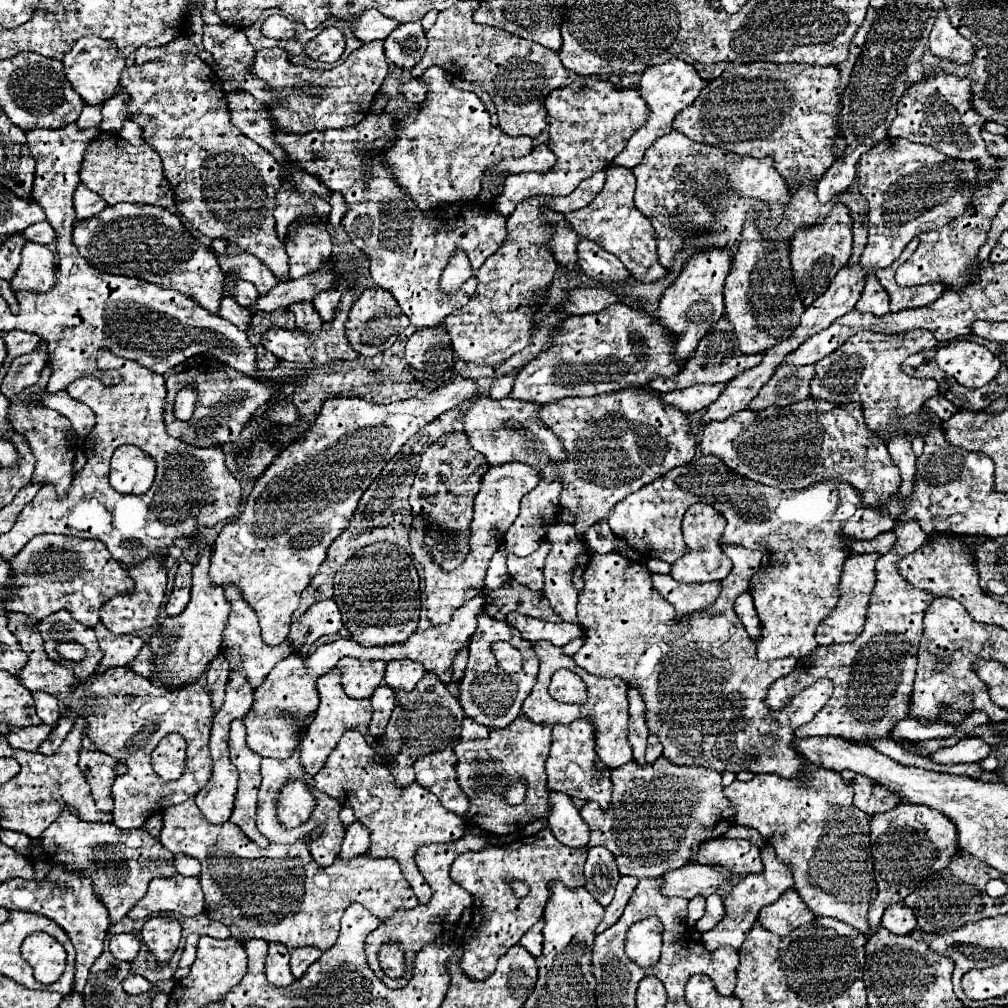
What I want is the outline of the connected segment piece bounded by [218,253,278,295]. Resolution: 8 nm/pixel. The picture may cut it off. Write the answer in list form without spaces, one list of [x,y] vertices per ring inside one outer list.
[[[240,253],[240,255],[218,257],[218,259],[220,259],[220,267],[224,273],[234,273],[244,281],[254,283],[260,295],[270,293],[270,289],[276,287],[276,283],[278,283],[274,273],[258,257]]]

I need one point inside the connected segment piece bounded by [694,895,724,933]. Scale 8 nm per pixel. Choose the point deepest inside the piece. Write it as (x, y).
(714, 912)

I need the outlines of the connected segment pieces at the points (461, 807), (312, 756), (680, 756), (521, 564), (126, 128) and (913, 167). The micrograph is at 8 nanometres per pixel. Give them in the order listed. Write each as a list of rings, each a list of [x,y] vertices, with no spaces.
[[[452,747],[420,757],[414,763],[414,771],[416,783],[432,791],[446,809],[460,817],[466,813],[468,799],[456,783],[456,755],[452,753]]]
[[[332,669],[330,673],[322,675],[316,685],[318,685],[318,693],[320,693],[320,705],[316,709],[312,723],[304,731],[302,741],[300,741],[300,763],[308,775],[316,775],[320,771],[326,757],[338,745],[338,741],[346,729],[356,729],[360,733],[366,733],[370,717],[372,717],[372,705],[368,699],[356,701],[344,693],[344,689],[340,685],[340,671],[338,669]]]
[[[726,545],[724,547],[724,553],[732,559],[734,567],[730,571],[730,575],[722,581],[722,591],[716,599],[716,603],[708,609],[708,611],[702,611],[700,615],[692,613],[688,617],[684,617],[682,621],[676,621],[676,613],[672,609],[672,605],[668,601],[664,601],[664,597],[660,597],[660,593],[656,593],[652,589],[652,581],[650,581],[650,573],[648,569],[644,569],[644,565],[640,565],[638,561],[630,559],[630,557],[624,557],[624,555],[618,555],[618,553],[606,553],[606,555],[592,555],[590,563],[588,563],[588,569],[584,571],[584,589],[580,591],[580,597],[578,597],[578,625],[582,629],[582,637],[584,637],[584,645],[578,649],[576,653],[576,665],[582,667],[584,671],[596,675],[596,677],[622,677],[630,687],[636,685],[636,689],[640,689],[640,695],[644,697],[644,705],[648,705],[648,713],[646,713],[646,721],[648,721],[648,729],[650,733],[658,735],[662,745],[664,745],[664,757],[668,761],[672,761],[674,765],[696,765],[696,767],[708,767],[708,769],[716,769],[716,771],[750,771],[754,775],[758,773],[774,773],[778,777],[786,777],[786,779],[796,779],[796,777],[802,777],[804,775],[804,765],[806,765],[806,759],[794,749],[794,731],[798,729],[798,725],[804,725],[808,721],[812,721],[816,717],[816,713],[826,705],[828,697],[832,695],[832,683],[828,679],[820,679],[816,681],[814,685],[806,687],[800,695],[796,695],[784,709],[780,711],[770,711],[766,705],[764,705],[764,695],[768,691],[768,687],[778,679],[778,677],[784,677],[788,675],[794,665],[796,665],[796,659],[794,657],[786,657],[786,659],[776,659],[776,661],[770,661],[770,663],[760,663],[756,659],[756,641],[752,637],[748,637],[742,621],[736,617],[734,613],[734,599],[744,593],[748,589],[748,583],[752,579],[752,575],[758,571],[760,567],[760,557],[762,553],[760,551],[752,551],[752,549],[744,549],[744,547],[734,547],[734,545]]]
[[[544,541],[540,545],[540,551],[532,553],[532,557],[516,557],[516,555],[508,555],[508,571],[510,577],[522,585],[526,585],[532,591],[542,591],[542,567],[544,567],[544,557],[550,551],[548,541]]]
[[[126,121],[122,125],[122,129],[118,131],[120,137],[124,137],[128,143],[132,145],[144,145],[144,131],[140,129],[140,125],[136,125],[134,121]]]
[[[886,137],[864,153],[858,163],[858,183],[860,193],[868,199],[870,229],[866,249],[858,263],[866,269],[866,277],[876,275],[876,269],[892,265],[920,233],[940,229],[968,211],[972,193],[980,189],[980,175],[982,169],[976,161],[952,159],[932,145],[910,143],[896,137]]]

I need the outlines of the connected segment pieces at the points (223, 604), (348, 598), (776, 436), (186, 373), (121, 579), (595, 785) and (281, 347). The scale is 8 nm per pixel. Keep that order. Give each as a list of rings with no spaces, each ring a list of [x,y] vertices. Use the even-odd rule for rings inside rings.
[[[176,539],[176,547],[188,549],[188,547],[198,547],[200,559],[194,565],[194,581],[192,581],[192,599],[188,607],[176,615],[166,619],[158,631],[154,631],[150,639],[150,649],[156,657],[156,663],[160,665],[160,673],[152,677],[150,681],[158,687],[168,687],[176,689],[182,685],[194,683],[206,665],[220,653],[220,639],[224,625],[228,623],[228,613],[230,613],[230,601],[224,595],[222,587],[216,587],[210,583],[208,577],[208,567],[210,567],[210,549],[206,543],[196,543],[194,539]]]
[[[376,543],[358,551],[334,575],[334,601],[342,611],[342,621],[348,627],[352,639],[356,639],[360,645],[404,643],[418,629],[418,615],[420,615],[418,573],[410,555],[402,547],[392,543]]]
[[[812,397],[788,405],[788,407],[768,407],[764,411],[740,411],[726,421],[710,421],[698,445],[700,455],[714,455],[728,465],[728,469],[740,473],[742,477],[754,479],[762,485],[772,485],[778,489],[802,489],[818,481],[844,481],[858,489],[862,497],[862,507],[882,507],[900,487],[900,471],[892,463],[886,443],[880,435],[872,433],[862,417],[860,405],[832,405],[828,401],[814,401]]]
[[[206,359],[204,363],[188,367],[180,373],[176,373],[176,371],[168,373],[166,387],[168,387],[168,397],[166,397],[166,407],[164,407],[164,419],[166,419],[168,433],[172,437],[182,439],[184,443],[190,443],[196,447],[218,447],[218,445],[236,441],[240,431],[244,429],[246,421],[250,419],[252,411],[256,411],[260,405],[264,405],[270,399],[270,389],[266,385],[262,385],[260,381],[256,381],[252,377],[244,377],[244,375],[236,373],[232,367],[224,365],[218,359]],[[186,383],[198,385],[198,403],[196,403],[192,419],[186,423],[180,423],[174,417],[172,405],[174,405],[176,393]]]
[[[36,535],[10,561],[10,565],[12,565],[12,575],[16,577],[14,585],[18,585],[20,591],[18,595],[8,599],[6,609],[26,613],[38,621],[64,609],[72,613],[76,621],[94,629],[100,623],[100,607],[104,605],[104,601],[110,601],[116,595],[126,595],[134,587],[134,581],[132,577],[128,577],[128,571],[118,561],[112,559],[108,549],[98,539],[80,539],[80,537],[68,537],[68,535]]]
[[[576,719],[570,725],[556,725],[552,729],[552,749],[546,759],[548,789],[568,793],[574,799],[596,801],[604,811],[610,807],[612,779],[610,769],[596,757],[596,727],[588,719]]]
[[[350,289],[350,291],[344,293],[344,297],[340,299],[334,321],[324,323],[324,329],[322,329],[322,333],[316,337],[316,341],[304,337],[300,331],[270,329],[268,333],[264,333],[262,345],[264,345],[268,351],[272,351],[276,357],[280,357],[282,361],[300,363],[300,365],[306,365],[308,369],[314,369],[314,367],[318,367],[318,365],[328,365],[328,363],[334,363],[334,361],[338,361],[338,359],[342,359],[342,361],[356,361],[356,359],[358,359],[358,353],[348,345],[348,339],[346,339],[346,327],[344,327],[352,303],[354,303],[354,293],[352,293],[352,289]]]

